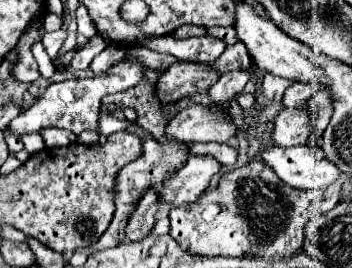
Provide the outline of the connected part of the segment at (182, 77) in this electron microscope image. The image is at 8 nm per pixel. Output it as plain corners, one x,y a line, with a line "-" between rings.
178,61
166,69
158,81
158,99
176,101
202,93
218,81
218,71
212,69
212,63
192,63

